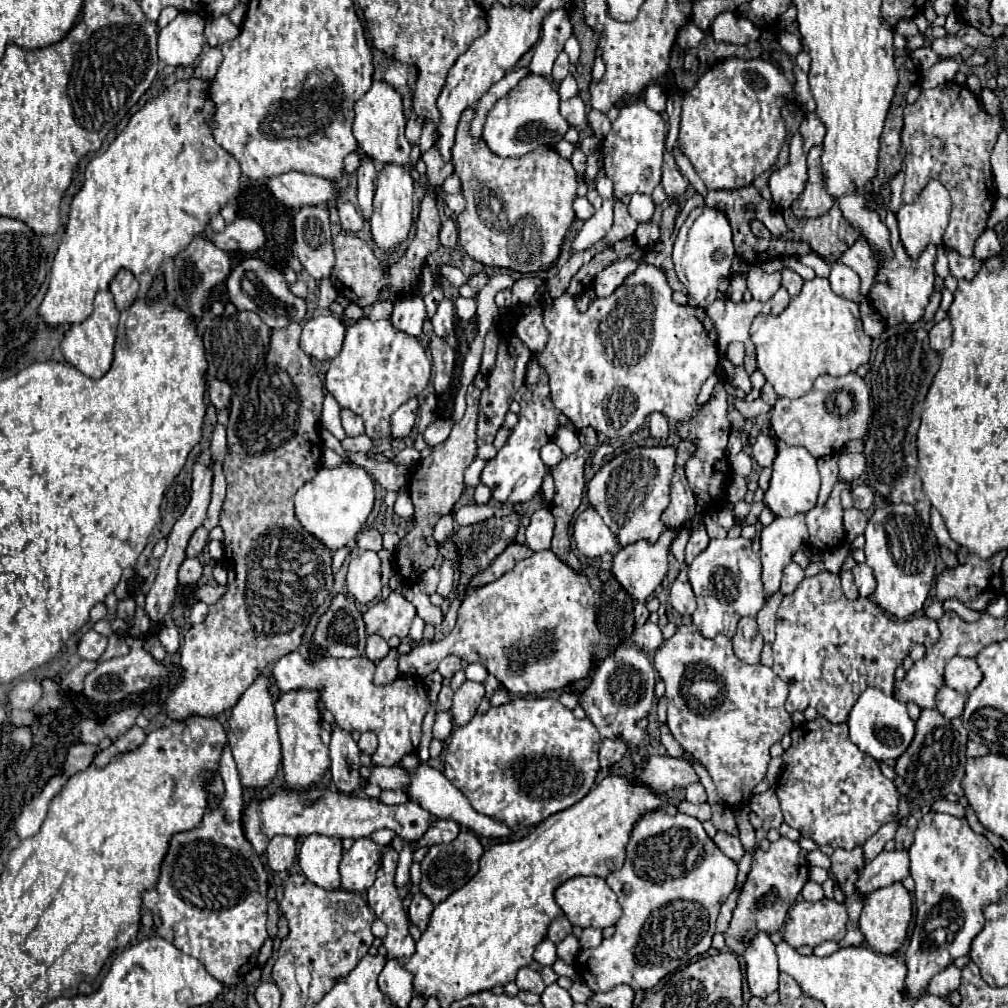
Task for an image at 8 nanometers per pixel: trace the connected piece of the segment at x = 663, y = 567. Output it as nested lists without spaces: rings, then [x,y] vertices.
[[[667,529],[659,541],[655,545],[649,545],[645,541],[637,541],[633,545],[625,545],[619,549],[619,553],[613,557],[613,577],[621,583],[621,587],[637,601],[645,603],[647,597],[655,591],[655,587],[663,581],[663,577],[667,575],[667,555],[669,555],[669,545],[673,541],[673,537],[677,535],[675,529]]]

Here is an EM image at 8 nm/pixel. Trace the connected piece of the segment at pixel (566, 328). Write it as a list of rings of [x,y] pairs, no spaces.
[[[639,261],[637,271],[629,275],[613,295],[593,299],[585,313],[575,309],[575,301],[569,295],[561,295],[543,311],[549,341],[545,351],[535,353],[535,361],[549,375],[553,405],[573,423],[577,431],[593,427],[599,437],[613,439],[631,435],[653,411],[663,413],[671,421],[687,421],[697,411],[695,399],[707,377],[717,369],[717,333],[703,309],[677,305],[671,295],[673,291],[665,273]]]

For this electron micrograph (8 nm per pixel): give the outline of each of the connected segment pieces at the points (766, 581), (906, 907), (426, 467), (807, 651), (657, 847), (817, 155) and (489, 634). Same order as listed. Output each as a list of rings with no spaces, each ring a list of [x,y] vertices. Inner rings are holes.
[[[799,513],[799,515],[793,515],[793,517],[775,517],[775,521],[767,527],[763,527],[761,531],[761,551],[759,551],[759,557],[761,557],[761,563],[763,563],[763,587],[767,591],[767,599],[779,591],[779,581],[781,581],[781,571],[783,567],[791,561],[791,555],[799,549],[799,547],[805,547],[807,545],[807,539],[809,539],[809,533],[807,533],[807,527],[805,527],[805,515]]]
[[[893,883],[889,887],[881,887],[865,897],[865,905],[863,905],[863,911],[859,917],[859,927],[861,927],[861,933],[865,935],[867,945],[875,953],[893,955],[897,949],[901,949],[901,945],[907,937],[907,927],[909,927],[911,915],[913,915],[913,907],[911,907],[911,897],[909,897],[907,889],[901,883]]]
[[[469,385],[467,389],[467,411],[465,417],[453,427],[449,439],[433,447],[433,453],[427,459],[421,459],[409,477],[409,495],[413,499],[415,515],[413,515],[413,529],[401,539],[395,551],[395,571],[403,579],[403,585],[415,585],[419,577],[433,567],[437,557],[437,543],[433,539],[433,527],[439,517],[453,511],[453,505],[463,493],[463,473],[475,459],[475,427],[477,427],[477,407],[479,407],[481,391]]]
[[[823,571],[815,577],[805,577],[791,595],[785,595],[777,611],[773,671],[789,687],[785,709],[787,713],[795,713],[811,705],[829,723],[845,723],[861,691],[879,687],[893,695],[895,669],[903,663],[913,645],[929,645],[935,643],[937,637],[937,623],[925,615],[899,623],[869,597],[849,601],[841,591],[839,575]],[[825,657],[827,675],[823,673]]]
[[[665,811],[643,813],[631,831],[625,851],[623,867],[605,879],[623,909],[623,915],[617,921],[617,929],[613,937],[603,939],[599,947],[581,949],[575,961],[579,979],[583,979],[593,991],[609,991],[619,983],[625,983],[635,991],[649,989],[655,987],[667,973],[673,973],[685,967],[693,957],[707,953],[715,933],[719,907],[735,889],[737,863],[727,859],[719,847],[715,847],[713,839],[705,833],[701,821],[695,817],[681,813],[669,815]]]
[[[813,147],[809,151],[809,155],[807,155],[807,169],[809,169],[809,179],[807,179],[805,191],[791,205],[795,217],[799,217],[799,219],[825,215],[831,209],[831,205],[833,205],[833,197],[823,189],[821,147]]]
[[[553,551],[533,553],[497,581],[469,591],[459,607],[455,629],[437,643],[423,641],[415,645],[410,653],[401,654],[398,659],[399,676],[411,675],[423,679],[437,671],[443,657],[457,655],[467,663],[481,663],[513,695],[543,697],[555,693],[573,681],[585,679],[591,671],[595,645],[599,641],[595,602],[593,589],[585,575],[577,575],[569,565],[559,561]]]

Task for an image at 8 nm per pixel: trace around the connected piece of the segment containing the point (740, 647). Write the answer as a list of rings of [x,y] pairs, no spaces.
[[[745,617],[739,621],[737,635],[733,637],[733,649],[741,661],[745,661],[749,665],[759,663],[761,649],[763,649],[763,637],[761,637],[757,621],[753,617]]]

